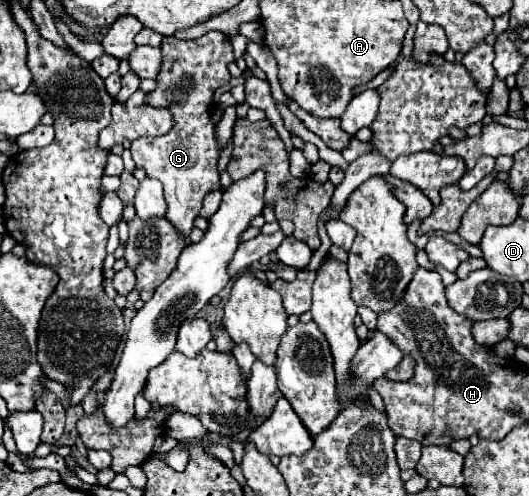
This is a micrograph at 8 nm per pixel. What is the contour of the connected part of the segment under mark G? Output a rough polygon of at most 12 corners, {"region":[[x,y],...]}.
{"region":[[163,38],[149,94],[167,136],[133,140],[189,246],[205,194],[221,188],[211,96],[229,84],[231,40]]}

